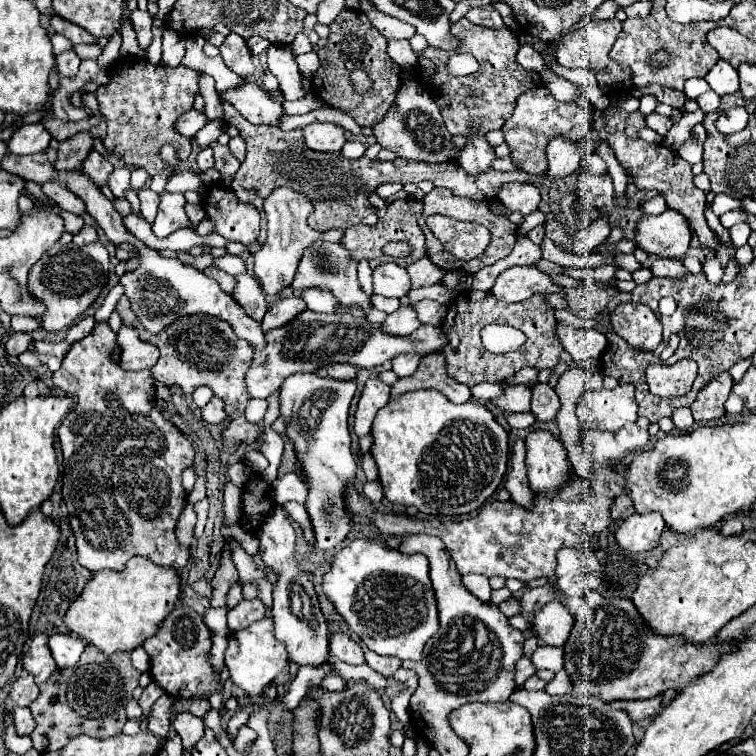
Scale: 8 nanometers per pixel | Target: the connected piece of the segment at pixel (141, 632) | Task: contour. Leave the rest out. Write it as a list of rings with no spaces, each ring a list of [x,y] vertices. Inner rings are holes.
[[[130,558],[122,572],[96,572],[82,594],[70,604],[64,624],[74,636],[86,640],[108,656],[114,652],[132,652],[148,640],[158,624],[174,610],[178,594],[180,576],[174,568],[156,566],[146,558]]]

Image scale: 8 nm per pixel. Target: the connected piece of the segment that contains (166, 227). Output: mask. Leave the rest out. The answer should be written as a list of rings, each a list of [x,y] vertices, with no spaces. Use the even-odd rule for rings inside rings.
[[[162,192],[162,202],[160,202],[160,208],[158,208],[158,216],[156,216],[156,222],[152,224],[152,230],[158,238],[166,238],[174,230],[192,226],[186,218],[184,204],[186,204],[184,194]]]

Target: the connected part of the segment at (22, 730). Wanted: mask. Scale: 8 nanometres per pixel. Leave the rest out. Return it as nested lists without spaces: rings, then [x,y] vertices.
[[[14,708],[12,710],[12,720],[18,736],[30,736],[34,730],[34,720],[30,716],[28,708]]]

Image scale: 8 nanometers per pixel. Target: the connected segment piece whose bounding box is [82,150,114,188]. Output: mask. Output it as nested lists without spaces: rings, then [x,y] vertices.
[[[94,150],[94,152],[90,152],[90,156],[84,160],[82,170],[90,176],[90,180],[92,180],[98,188],[102,188],[102,186],[106,186],[108,176],[114,172],[114,166],[112,166],[104,156],[100,156],[100,154]]]

